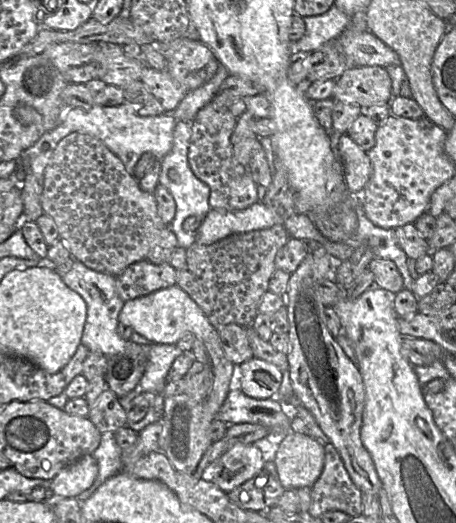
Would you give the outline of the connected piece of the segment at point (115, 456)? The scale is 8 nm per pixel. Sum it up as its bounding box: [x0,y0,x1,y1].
[77,432,122,503]

